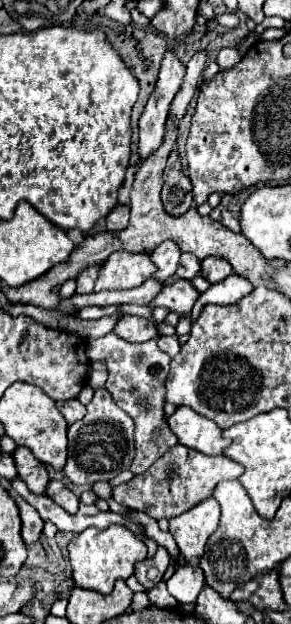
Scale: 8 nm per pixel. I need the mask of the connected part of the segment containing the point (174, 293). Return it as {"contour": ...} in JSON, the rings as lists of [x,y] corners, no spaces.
{"contour":[[[174,280],[162,288],[162,292],[148,304],[148,308],[164,306],[170,308],[172,312],[178,312],[180,322],[176,326],[176,334],[182,336],[182,334],[190,334],[190,310],[198,300],[198,296],[200,294],[190,280]]]}

